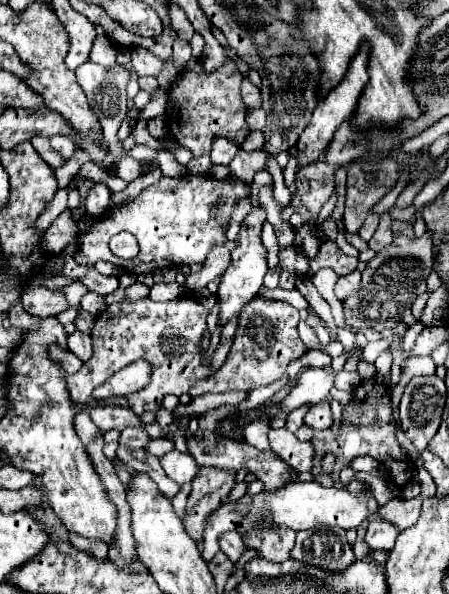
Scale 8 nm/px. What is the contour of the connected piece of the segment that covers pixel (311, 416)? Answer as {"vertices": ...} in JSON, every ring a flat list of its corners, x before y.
{"vertices":[[323,400,319,404,315,404,309,414,305,416,305,424,315,428,315,430,325,430,331,426,331,408,329,408,329,400]]}

